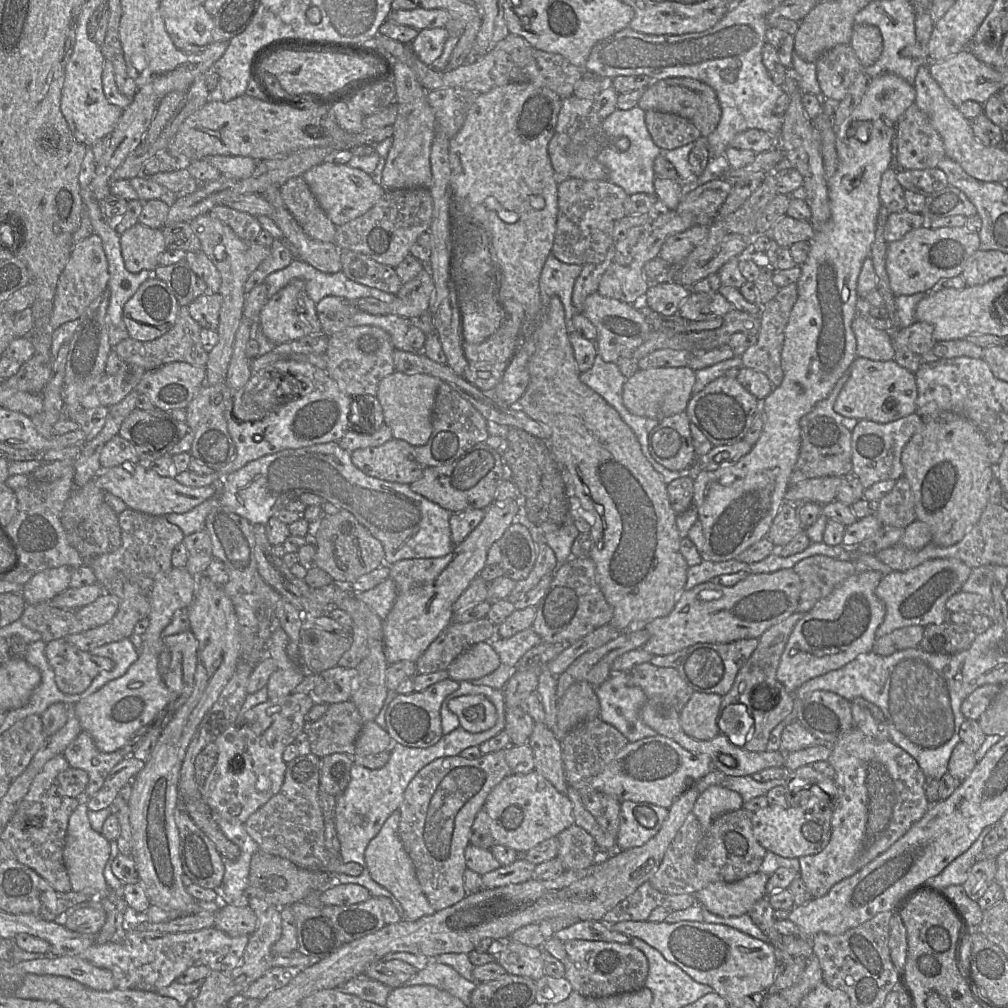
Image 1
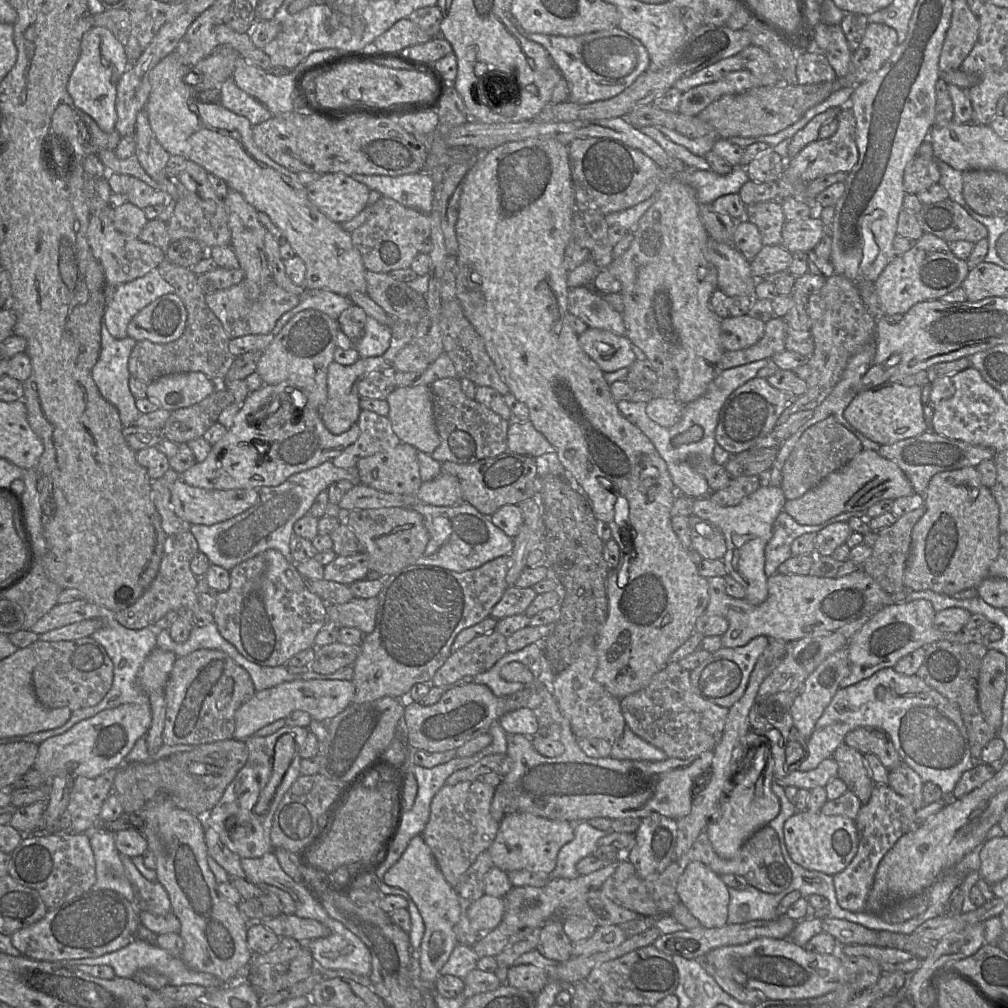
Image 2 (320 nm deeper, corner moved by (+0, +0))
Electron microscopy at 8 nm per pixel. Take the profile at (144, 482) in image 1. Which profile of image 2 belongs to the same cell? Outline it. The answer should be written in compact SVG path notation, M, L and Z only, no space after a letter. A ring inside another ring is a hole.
M176 480L171 487L171 505L175 514L190 524L213 525L226 521L253 506L258 499L258 489L209 490Z

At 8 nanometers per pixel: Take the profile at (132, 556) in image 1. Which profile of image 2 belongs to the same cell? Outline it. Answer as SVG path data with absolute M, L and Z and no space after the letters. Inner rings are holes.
M190 531L166 537L163 556L155 579L137 601L126 609L113 612L115 620L129 629L142 629L153 626L169 611L188 608L194 614L195 626L205 626L214 621L211 612L203 609L197 599L198 577L190 568L192 558L199 552L198 543Z

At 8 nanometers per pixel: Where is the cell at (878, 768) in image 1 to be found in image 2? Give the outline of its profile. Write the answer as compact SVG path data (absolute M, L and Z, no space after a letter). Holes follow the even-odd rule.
M875 784L869 800L862 804L854 819L858 835L857 853L850 864L833 876L838 904L854 913L864 912L877 867L884 855L895 843L913 829L916 809L905 797L897 794L889 785Z

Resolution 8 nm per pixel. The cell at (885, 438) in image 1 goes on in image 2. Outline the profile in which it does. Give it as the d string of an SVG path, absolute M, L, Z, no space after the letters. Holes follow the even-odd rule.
M927 430L916 437L890 445L881 445L878 453L897 464L910 481L915 493L924 496L929 481L935 474L964 467L977 467L984 460L994 460L997 452L989 447L952 440Z

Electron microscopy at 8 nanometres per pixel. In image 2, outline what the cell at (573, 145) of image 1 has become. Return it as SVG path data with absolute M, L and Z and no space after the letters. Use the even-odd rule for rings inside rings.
M578 138L568 147L575 208L606 216L631 208L655 195L664 170L651 158L612 138Z

